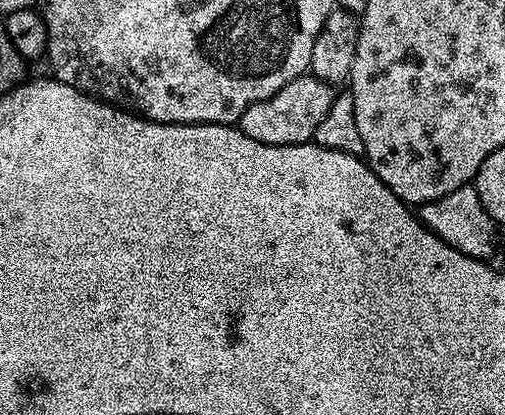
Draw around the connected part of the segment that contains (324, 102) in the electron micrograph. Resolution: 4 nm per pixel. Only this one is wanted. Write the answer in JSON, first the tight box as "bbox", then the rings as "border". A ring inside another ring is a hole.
{"bbox":[239,72,334,146],"border":[[[306,72],[283,84],[283,88],[275,92],[275,96],[251,104],[251,108],[243,112],[239,128],[244,134],[251,136],[251,140],[268,146],[298,146],[311,142],[315,128],[319,128],[323,116],[331,112],[334,97],[334,87]]]}

